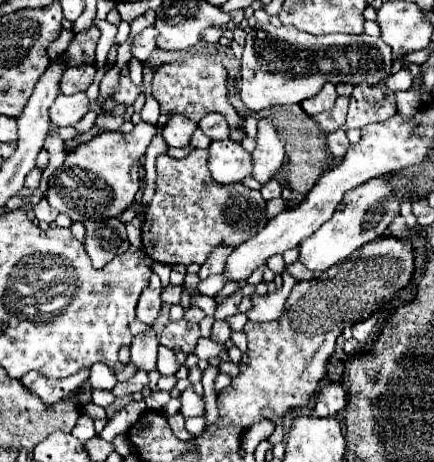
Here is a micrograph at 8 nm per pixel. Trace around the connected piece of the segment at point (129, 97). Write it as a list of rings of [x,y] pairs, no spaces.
[[[121,76],[121,78],[119,78],[119,88],[117,88],[117,92],[115,92],[113,100],[115,100],[117,104],[133,106],[139,94],[141,94],[141,88],[139,88],[139,86],[135,86],[135,84],[131,82],[131,78],[129,78],[129,76]]]

